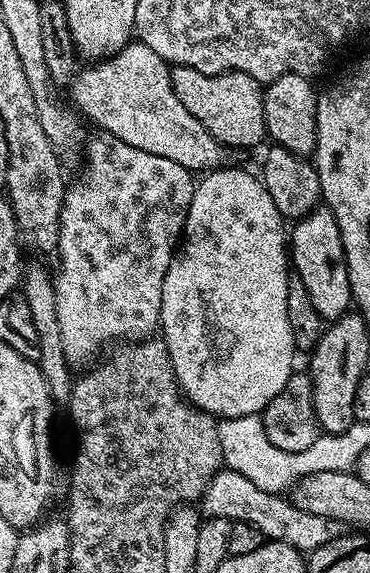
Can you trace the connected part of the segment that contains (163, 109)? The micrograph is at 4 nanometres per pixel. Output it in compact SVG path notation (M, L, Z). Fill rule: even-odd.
M131 41L126 44L123 51L117 51L109 59L91 62L75 74L72 84L75 103L73 106L83 116L86 114L105 134L113 135L115 139L124 141L141 151L168 157L168 161L176 161L176 165L184 165L184 169L192 173L202 173L207 169L223 166L223 144L213 139L204 129L204 125L200 125L200 121L196 121L196 117L192 117L192 113L184 109L180 97L176 97L176 89L172 89L170 68L171 64L162 59L160 53L152 53L148 45Z

